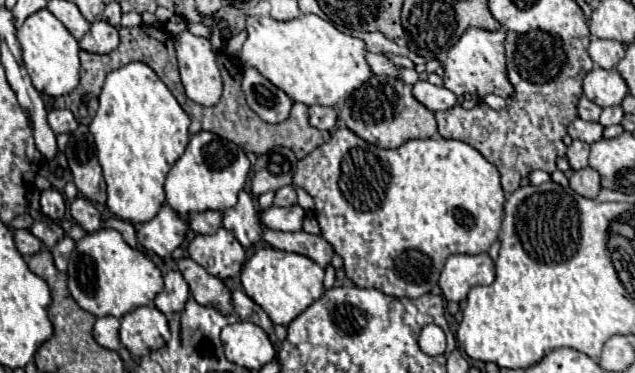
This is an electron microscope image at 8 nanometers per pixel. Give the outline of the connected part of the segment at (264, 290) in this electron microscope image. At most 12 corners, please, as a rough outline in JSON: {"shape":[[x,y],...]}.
{"shape":[[259,247],[245,293],[289,325],[325,293],[325,271],[299,253]]}

